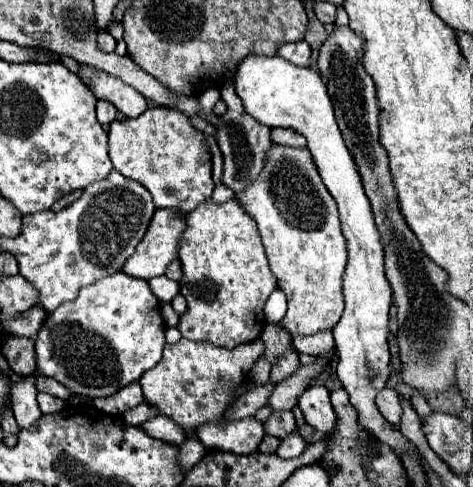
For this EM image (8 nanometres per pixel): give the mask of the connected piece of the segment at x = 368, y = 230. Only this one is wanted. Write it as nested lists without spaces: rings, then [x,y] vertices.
[[[279,55],[273,57],[247,57],[241,67],[235,73],[233,79],[235,91],[243,101],[243,107],[247,113],[251,113],[251,117],[255,117],[259,123],[267,125],[267,127],[287,127],[293,129],[297,133],[301,133],[307,139],[307,149],[311,151],[317,171],[327,187],[327,191],[331,193],[331,197],[335,199],[337,207],[339,207],[339,219],[341,219],[341,231],[345,235],[347,241],[347,267],[345,267],[345,275],[343,275],[343,297],[345,297],[345,311],[341,315],[341,321],[333,327],[333,337],[335,337],[335,349],[337,349],[337,375],[339,381],[343,383],[345,391],[351,397],[351,405],[359,411],[359,423],[371,431],[375,437],[379,437],[379,441],[387,443],[393,451],[397,451],[397,455],[403,453],[403,449],[411,449],[415,451],[415,447],[403,439],[403,435],[399,431],[393,431],[393,427],[383,419],[383,415],[379,413],[379,409],[375,407],[375,395],[385,387],[389,373],[391,373],[391,363],[389,363],[389,345],[387,345],[387,335],[389,335],[389,307],[391,307],[391,285],[385,277],[385,269],[383,269],[383,243],[379,241],[379,231],[375,227],[375,219],[373,219],[373,211],[369,205],[369,199],[363,191],[363,183],[359,179],[359,171],[355,167],[355,161],[351,159],[349,149],[343,143],[341,131],[337,127],[335,121],[335,113],[333,113],[333,103],[329,99],[327,87],[323,83],[323,79],[319,77],[317,71],[309,69],[309,67],[297,67],[285,59],[281,59]]]

